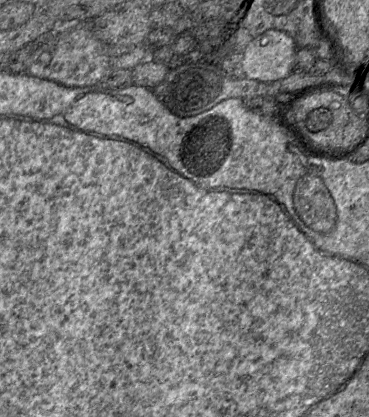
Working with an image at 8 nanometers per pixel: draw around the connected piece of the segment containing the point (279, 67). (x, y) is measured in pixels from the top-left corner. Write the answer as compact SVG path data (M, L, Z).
M268 30L254 37L242 52L242 67L247 79L277 82L295 70L298 47L294 39L279 30Z

